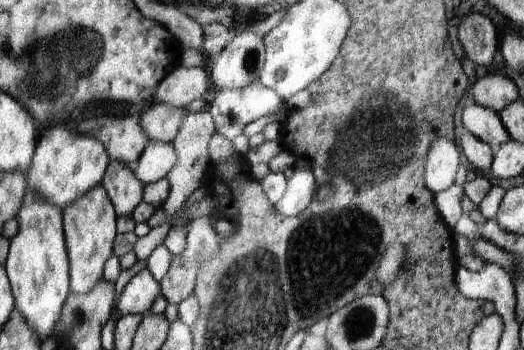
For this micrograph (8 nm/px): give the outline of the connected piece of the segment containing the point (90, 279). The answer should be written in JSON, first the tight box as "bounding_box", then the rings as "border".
{"bounding_box":[64,184,120,295],"border":[[[104,184],[72,204],[64,211],[64,216],[71,254],[71,287],[74,293],[85,295],[91,293],[105,278],[106,263],[115,254],[120,216]]]}

